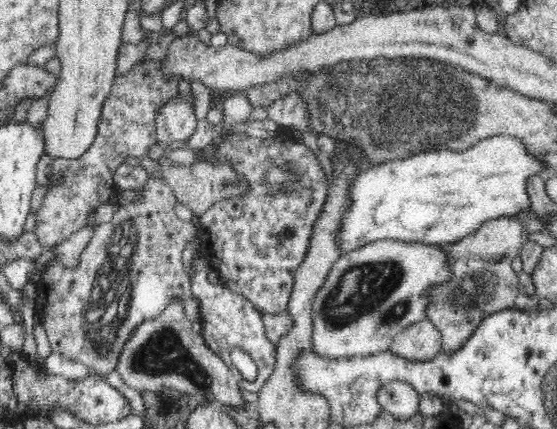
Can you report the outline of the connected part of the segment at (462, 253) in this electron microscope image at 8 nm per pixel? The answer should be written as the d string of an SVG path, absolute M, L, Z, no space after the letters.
M495 218L485 224L481 224L473 234L457 240L449 245L437 244L447 255L447 265L451 269L451 280L441 286L431 286L427 292L427 310L425 310L426 319L429 320L439 331L442 337L443 353L447 355L458 352L467 342L467 339L473 337L474 331L478 328L480 322L491 313L500 310L513 309L516 298L520 294L518 277L513 271L513 258L520 254L521 247L528 241L529 233L525 224L517 218Z

